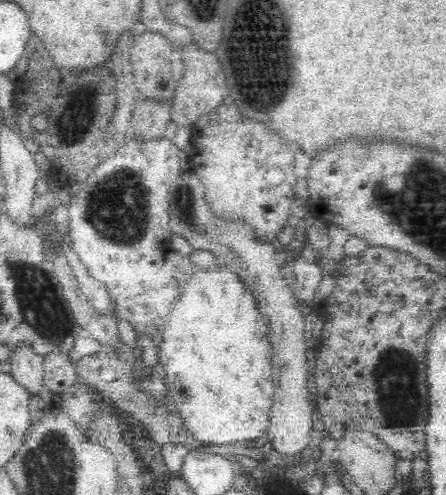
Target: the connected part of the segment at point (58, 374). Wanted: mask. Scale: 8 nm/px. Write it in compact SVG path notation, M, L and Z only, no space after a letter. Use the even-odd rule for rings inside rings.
M55 348L44 357L44 385L60 396L66 389L79 384L75 362L67 353Z

